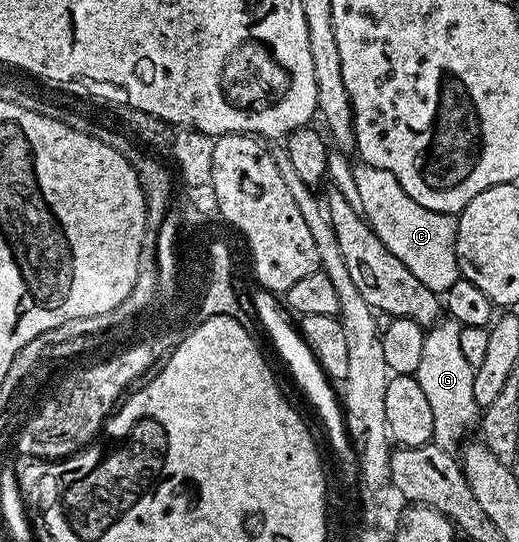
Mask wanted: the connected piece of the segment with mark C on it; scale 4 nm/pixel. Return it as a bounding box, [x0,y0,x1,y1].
[353,162,459,294]

